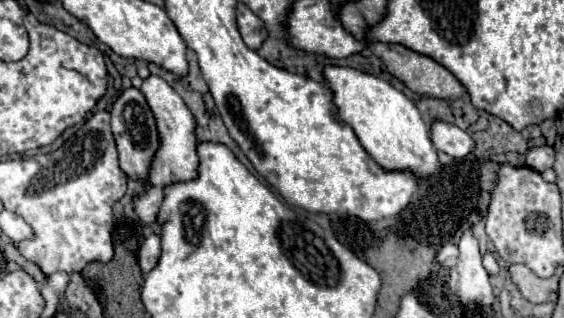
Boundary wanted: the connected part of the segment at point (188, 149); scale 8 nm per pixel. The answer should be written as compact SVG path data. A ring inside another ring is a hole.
M151 74L149 78L145 78L143 86L141 86L141 92L145 94L147 104L151 106L151 110L155 114L155 120L159 124L161 148L155 154L155 160L151 164L151 176L149 176L149 186L151 188L135 200L135 212L139 214L141 220L149 222L153 226L153 230L159 234L161 228L157 226L157 210L159 210L159 204L163 200L163 188L171 182L177 182L177 180L191 180L191 178L195 178L195 172L197 172L197 164L199 164L197 152L195 152L197 140L195 140L195 134L193 134L195 132L195 118L191 116L189 108L181 100L181 96L161 76Z

